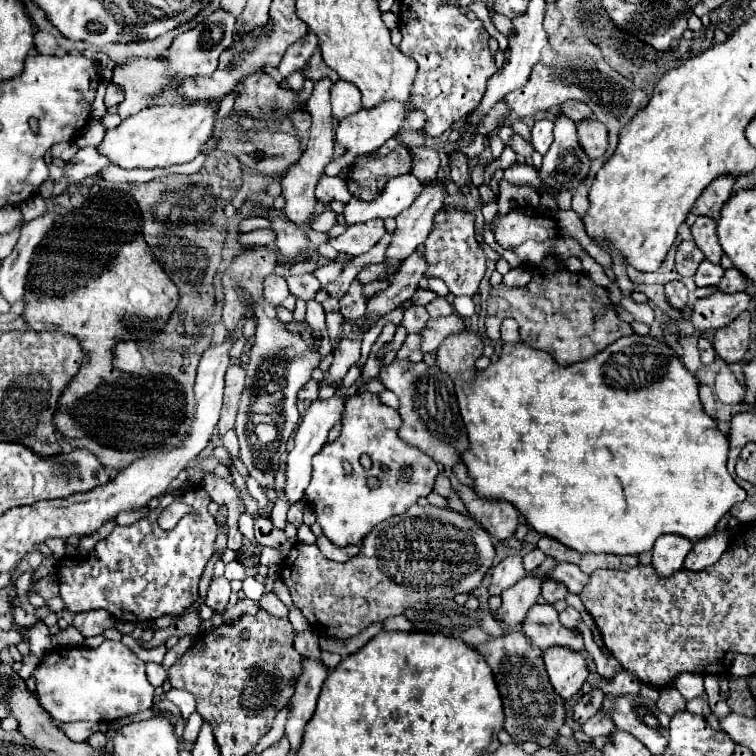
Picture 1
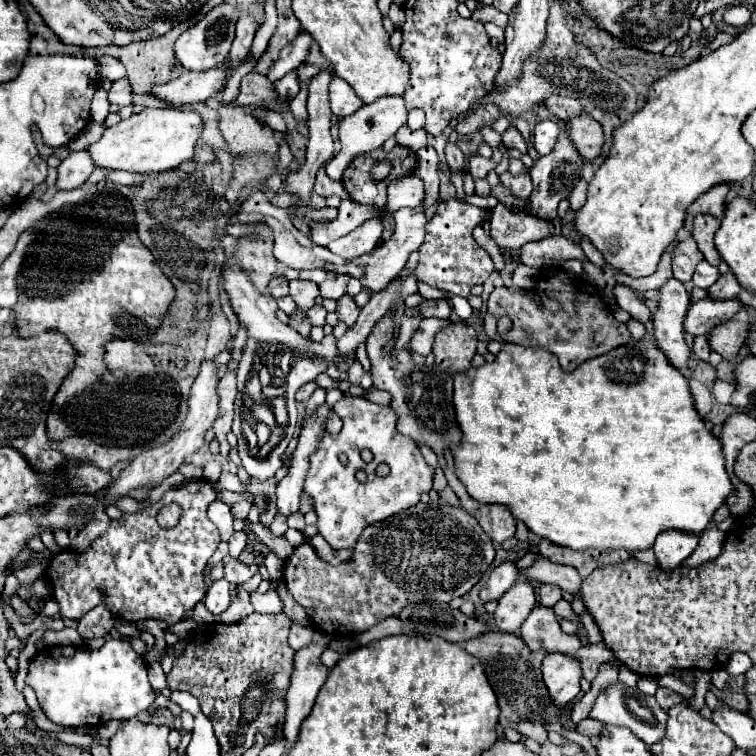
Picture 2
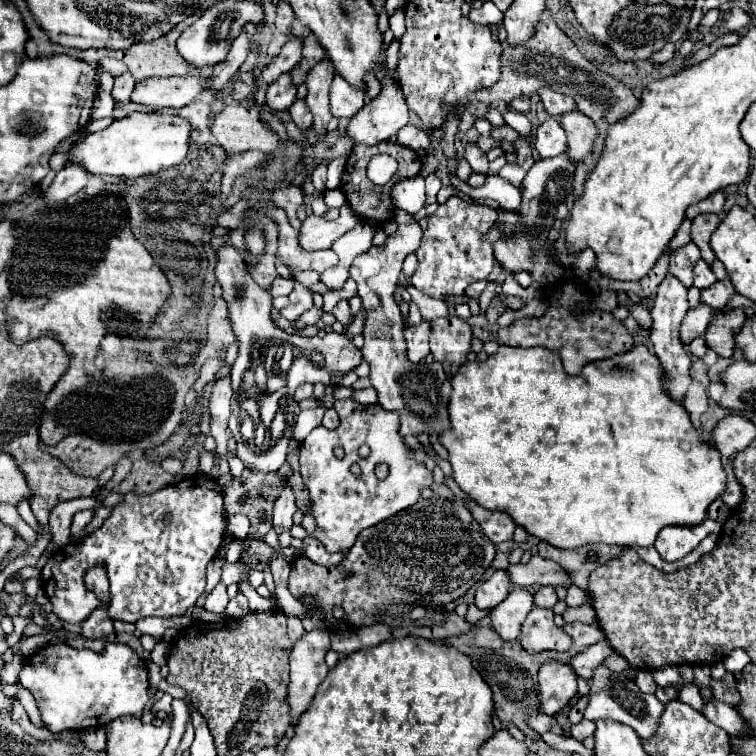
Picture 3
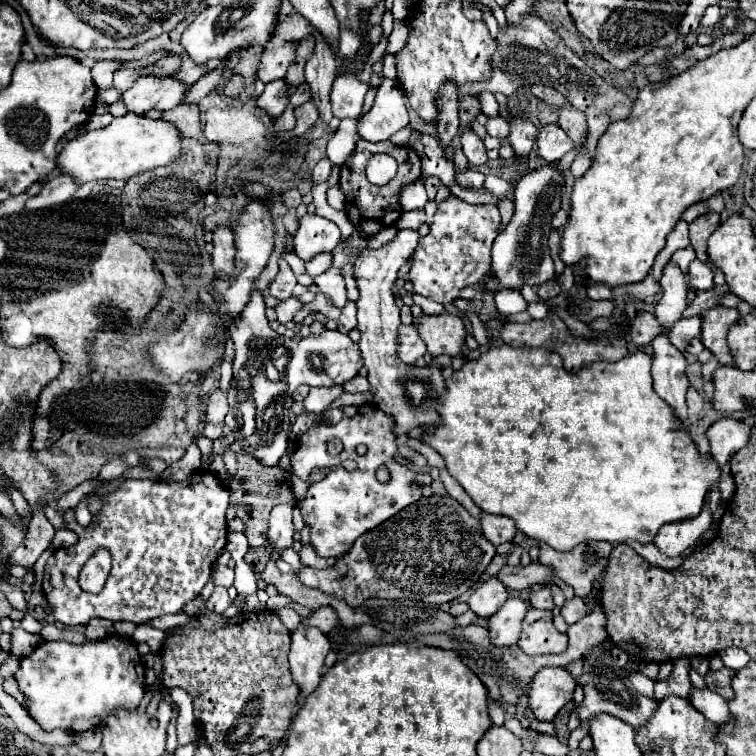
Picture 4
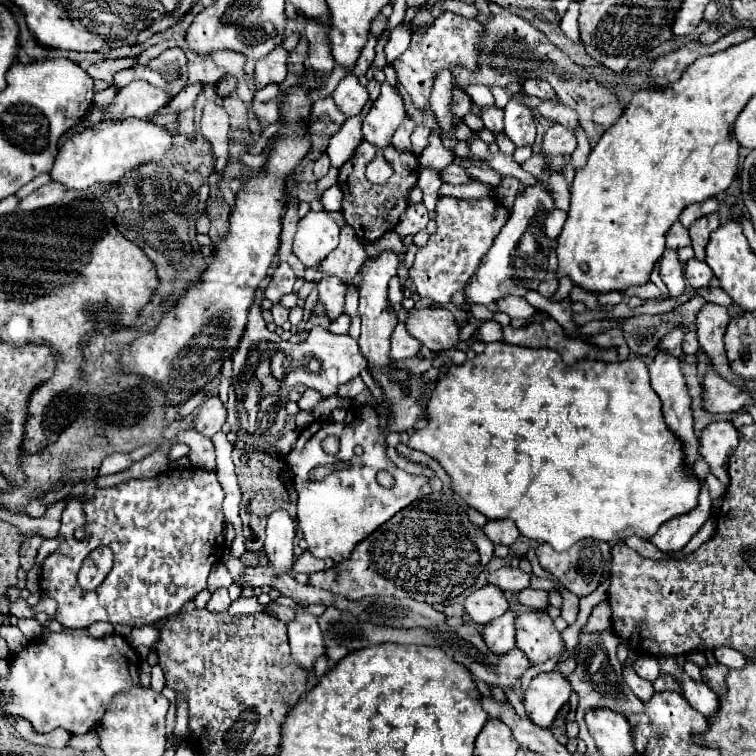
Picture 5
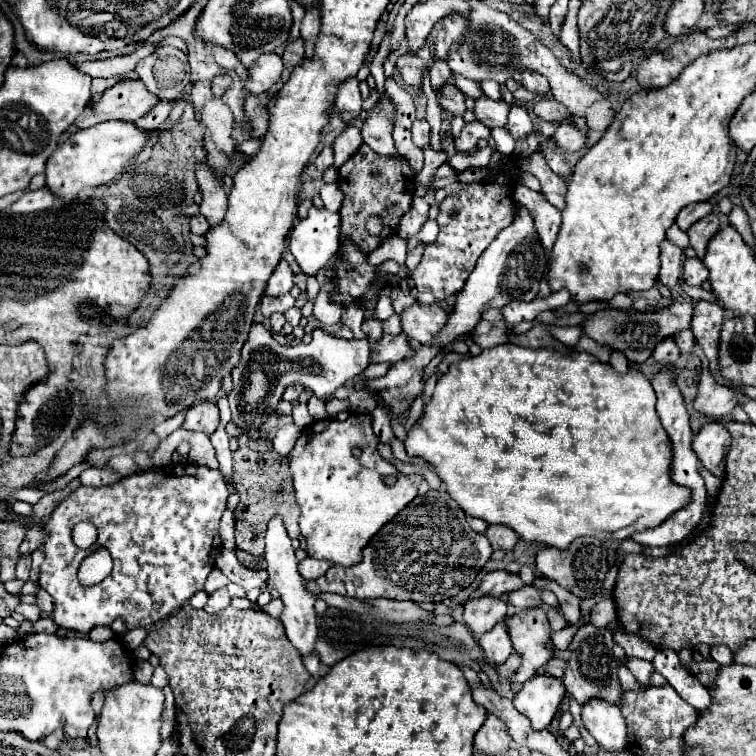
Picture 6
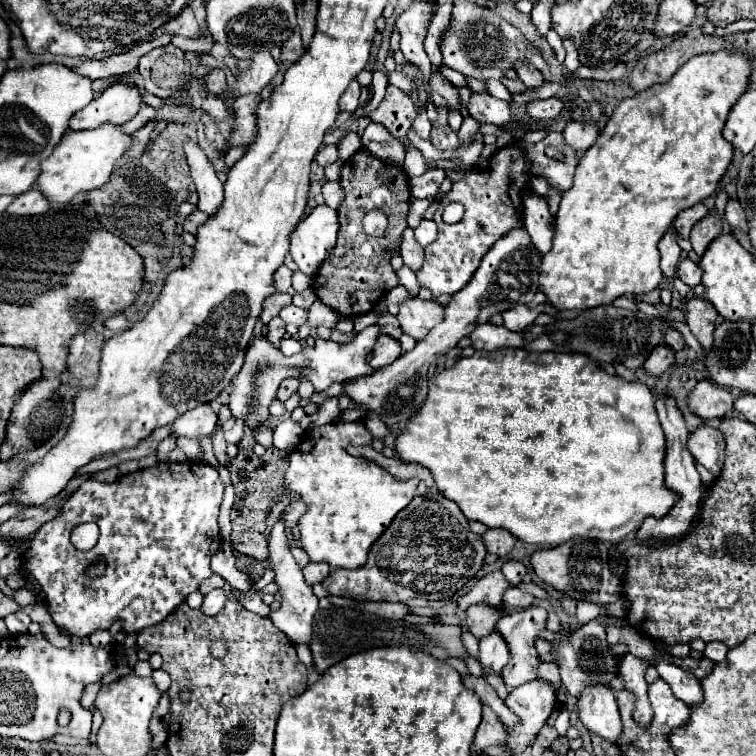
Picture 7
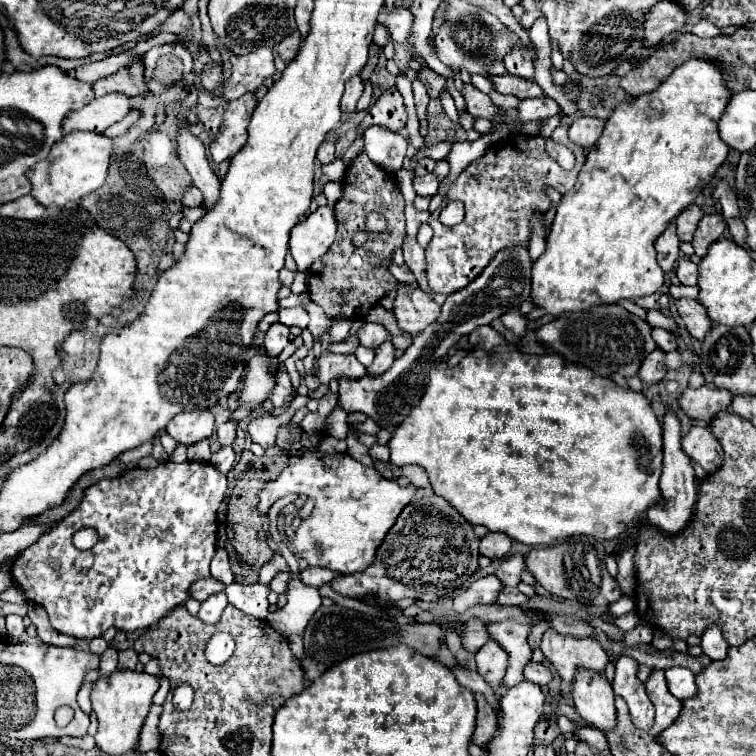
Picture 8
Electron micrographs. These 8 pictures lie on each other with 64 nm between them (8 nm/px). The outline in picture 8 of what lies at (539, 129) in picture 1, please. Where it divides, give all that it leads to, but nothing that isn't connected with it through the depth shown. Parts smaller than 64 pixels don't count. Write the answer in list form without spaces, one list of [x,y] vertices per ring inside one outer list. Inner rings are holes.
[[[580,116],[572,122],[568,134],[570,134],[570,140],[574,144],[584,146],[584,148],[592,148],[596,144],[596,140],[600,138],[604,126],[606,126],[606,120],[602,120],[602,118]]]

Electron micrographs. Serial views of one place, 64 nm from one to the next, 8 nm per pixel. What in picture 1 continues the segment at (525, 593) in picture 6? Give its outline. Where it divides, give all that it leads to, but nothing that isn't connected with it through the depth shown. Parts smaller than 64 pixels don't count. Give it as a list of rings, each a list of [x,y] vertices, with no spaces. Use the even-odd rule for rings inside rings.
[[[544,580],[542,582],[542,598],[548,604],[554,604],[558,600],[564,600],[566,594],[568,594],[568,590],[564,590],[564,584],[558,584],[554,580]]]

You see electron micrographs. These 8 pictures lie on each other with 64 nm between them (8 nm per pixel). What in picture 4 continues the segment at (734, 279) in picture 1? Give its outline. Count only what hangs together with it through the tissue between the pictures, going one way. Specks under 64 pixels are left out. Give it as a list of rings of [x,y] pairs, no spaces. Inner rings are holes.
[[[720,286],[720,288],[696,292],[696,298],[694,298],[692,302],[688,302],[686,316],[700,316],[704,310],[708,310],[708,308],[720,304],[720,298],[722,298],[722,294],[724,294],[726,290],[728,290],[726,286]]]

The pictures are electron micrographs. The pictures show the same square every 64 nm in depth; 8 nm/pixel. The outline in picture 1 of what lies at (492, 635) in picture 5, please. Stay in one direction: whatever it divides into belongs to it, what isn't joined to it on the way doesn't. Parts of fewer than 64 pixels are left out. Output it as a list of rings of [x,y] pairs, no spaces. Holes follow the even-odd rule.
[[[526,576],[518,584],[502,592],[502,606],[496,610],[496,618],[506,626],[518,626],[528,614],[528,610],[536,604],[540,596],[540,584],[540,578]]]

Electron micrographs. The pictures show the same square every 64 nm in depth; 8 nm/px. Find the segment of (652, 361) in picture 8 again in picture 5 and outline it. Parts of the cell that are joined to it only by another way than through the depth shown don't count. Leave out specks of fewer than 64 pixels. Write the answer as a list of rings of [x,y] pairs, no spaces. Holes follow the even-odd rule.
[[[676,328],[676,330],[668,332],[664,336],[664,340],[660,340],[658,348],[666,348],[666,352],[672,352],[672,356],[682,358],[684,356],[682,354],[682,338],[684,338],[686,332],[688,332],[688,328]]]

